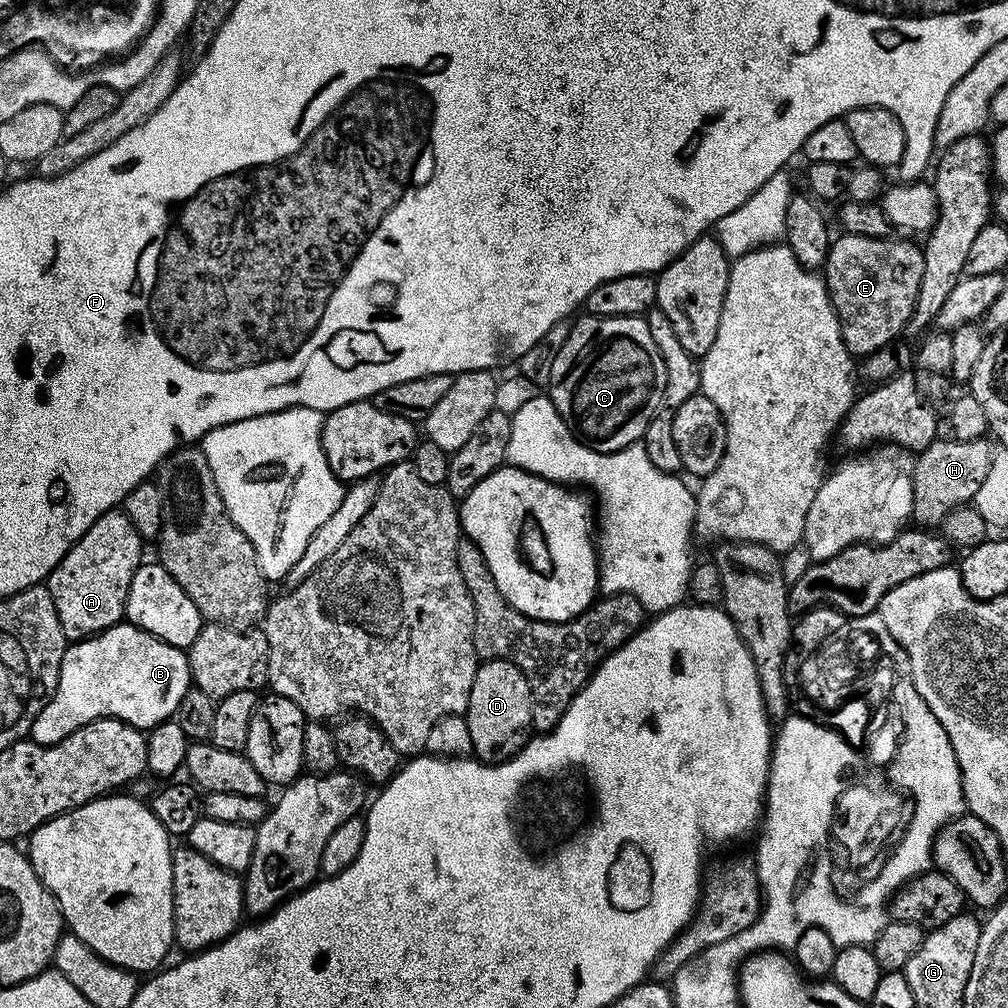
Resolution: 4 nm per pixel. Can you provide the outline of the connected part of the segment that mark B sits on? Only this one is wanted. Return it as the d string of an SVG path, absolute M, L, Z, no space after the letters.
M121 622L95 636L69 643L62 658L56 692L48 705L37 714L30 736L37 744L56 744L91 720L105 718L124 720L135 728L151 730L163 720L175 717L178 702L182 702L191 684L192 672L188 668L188 653L185 649L170 646L133 624Z

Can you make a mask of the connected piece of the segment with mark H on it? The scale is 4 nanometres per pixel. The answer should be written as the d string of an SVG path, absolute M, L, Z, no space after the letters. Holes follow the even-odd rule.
M938 438L917 455L912 470L913 521L922 528L943 525L950 510L974 499L990 468L993 447L987 439L954 440ZM989 444L990 446L989 446Z

